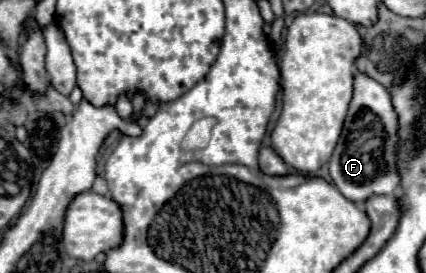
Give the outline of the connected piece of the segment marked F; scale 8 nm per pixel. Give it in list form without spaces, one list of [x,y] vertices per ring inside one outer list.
[[[355,72],[353,76],[353,98],[347,110],[347,118],[343,124],[341,138],[333,150],[331,162],[329,162],[329,174],[335,182],[335,186],[341,190],[341,194],[353,202],[363,202],[369,198],[369,194],[391,194],[397,190],[397,156],[393,154],[397,150],[397,114],[391,104],[391,96],[383,84],[367,76],[365,72]]]

